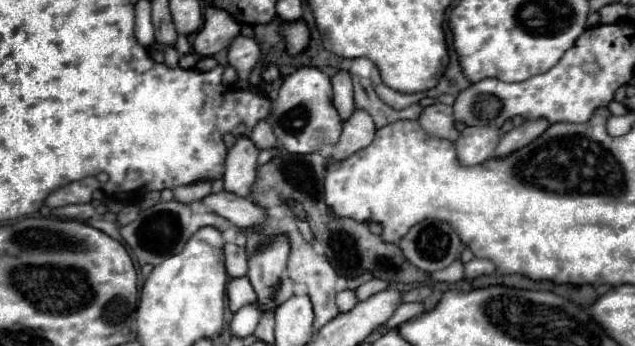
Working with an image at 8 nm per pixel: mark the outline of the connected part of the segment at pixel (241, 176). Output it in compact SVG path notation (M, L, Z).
M237 136L233 148L227 152L225 160L225 190L235 192L239 196L249 196L249 190L255 182L259 148L247 136Z

